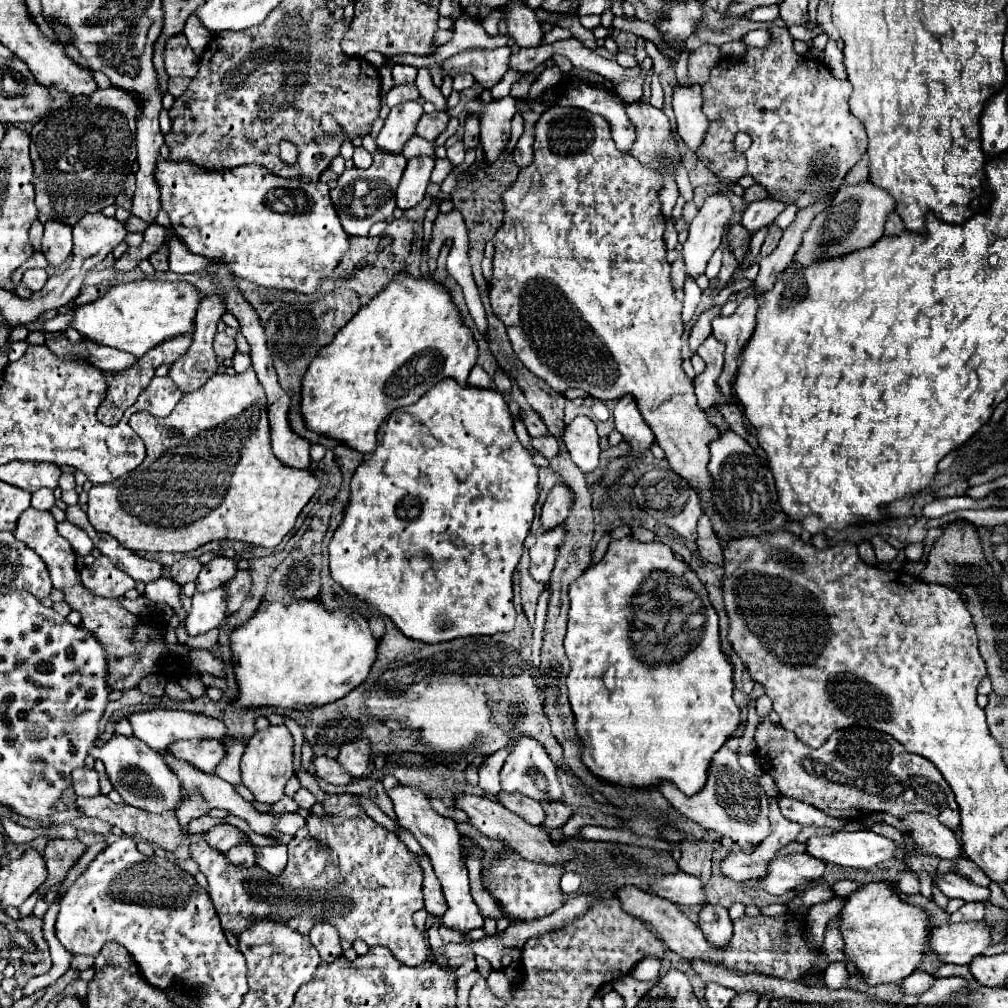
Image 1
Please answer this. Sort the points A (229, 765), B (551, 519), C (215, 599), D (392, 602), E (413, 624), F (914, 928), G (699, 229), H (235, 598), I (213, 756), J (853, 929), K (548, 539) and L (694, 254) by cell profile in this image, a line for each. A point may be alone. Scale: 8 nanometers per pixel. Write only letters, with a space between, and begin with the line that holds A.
A
B
C
D E
F J
G L
H
I
K

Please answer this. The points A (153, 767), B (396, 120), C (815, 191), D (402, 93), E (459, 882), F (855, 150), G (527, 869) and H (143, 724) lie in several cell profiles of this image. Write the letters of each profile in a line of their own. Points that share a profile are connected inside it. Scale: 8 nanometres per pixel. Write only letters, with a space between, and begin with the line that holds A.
A
B
C F
D
E
G
H

